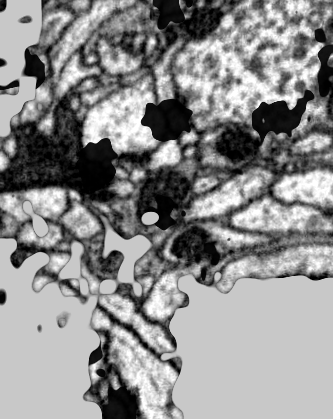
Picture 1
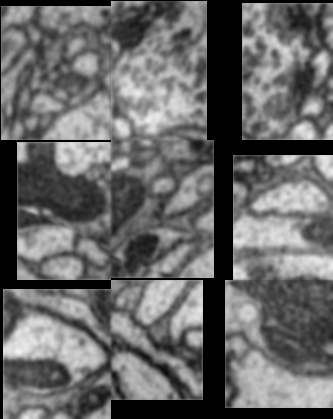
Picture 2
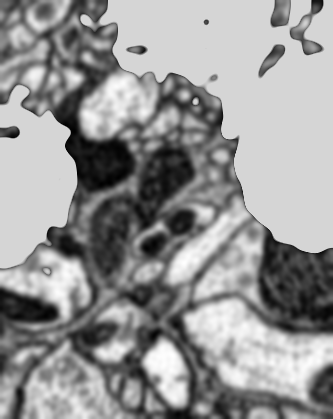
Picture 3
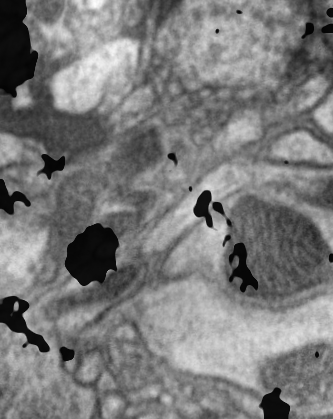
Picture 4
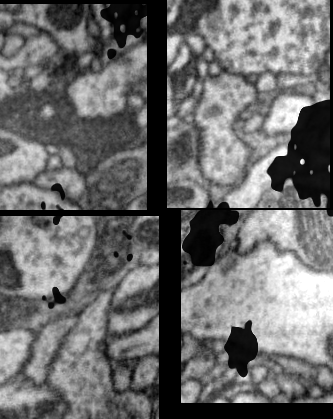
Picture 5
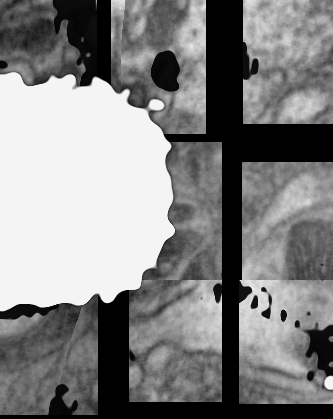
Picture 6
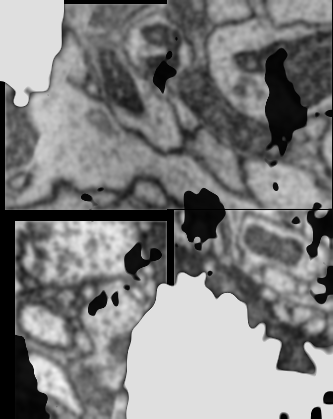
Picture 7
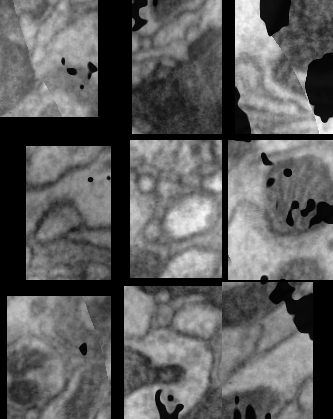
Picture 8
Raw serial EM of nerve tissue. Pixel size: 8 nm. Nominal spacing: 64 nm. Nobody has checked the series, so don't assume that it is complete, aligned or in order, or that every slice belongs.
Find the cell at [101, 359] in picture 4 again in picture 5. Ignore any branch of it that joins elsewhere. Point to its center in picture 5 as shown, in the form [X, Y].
[148, 368]

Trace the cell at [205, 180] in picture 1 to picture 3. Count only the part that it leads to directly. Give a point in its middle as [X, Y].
[221, 156]

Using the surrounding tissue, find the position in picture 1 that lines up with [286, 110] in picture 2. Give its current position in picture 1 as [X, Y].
[312, 110]

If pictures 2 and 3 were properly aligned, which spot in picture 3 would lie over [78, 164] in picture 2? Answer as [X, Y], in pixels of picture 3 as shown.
[102, 130]

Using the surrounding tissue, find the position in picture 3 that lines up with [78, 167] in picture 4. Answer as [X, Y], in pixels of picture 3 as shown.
[109, 192]

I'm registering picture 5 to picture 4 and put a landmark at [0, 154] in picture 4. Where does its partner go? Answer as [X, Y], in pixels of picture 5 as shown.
[27, 164]

